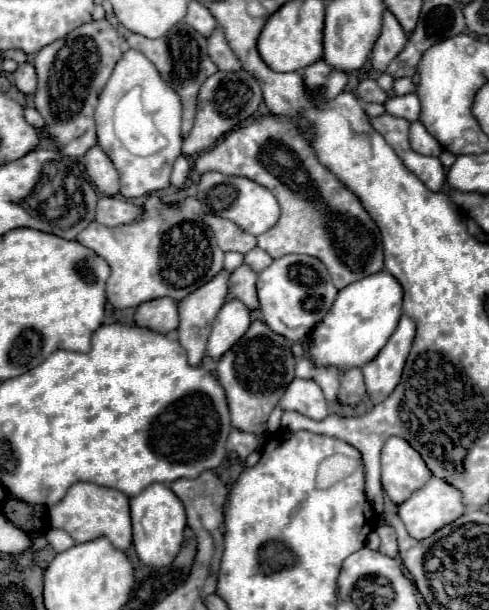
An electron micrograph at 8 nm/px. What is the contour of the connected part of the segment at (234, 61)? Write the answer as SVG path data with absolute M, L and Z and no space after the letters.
M216 28L214 34L208 38L208 56L218 66L218 70L226 70L226 72L240 70L240 60L230 50L230 46L228 46L220 28Z

